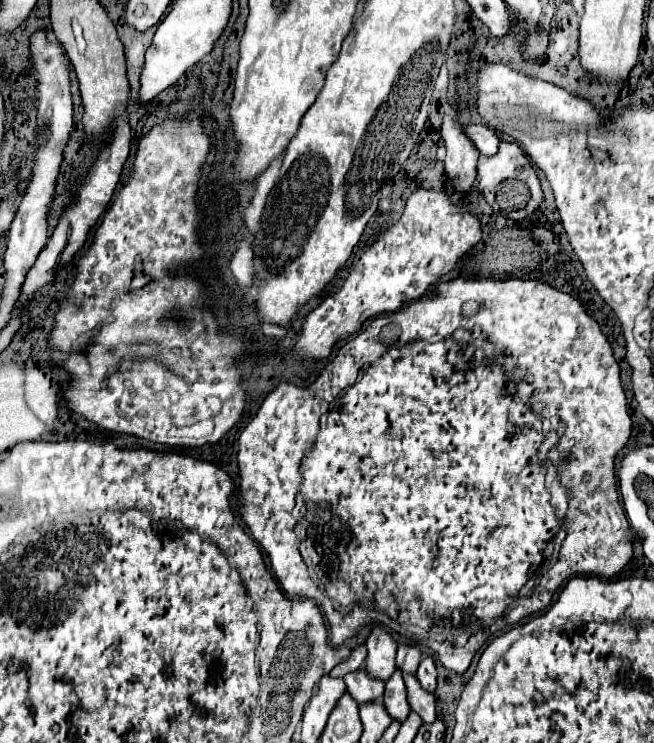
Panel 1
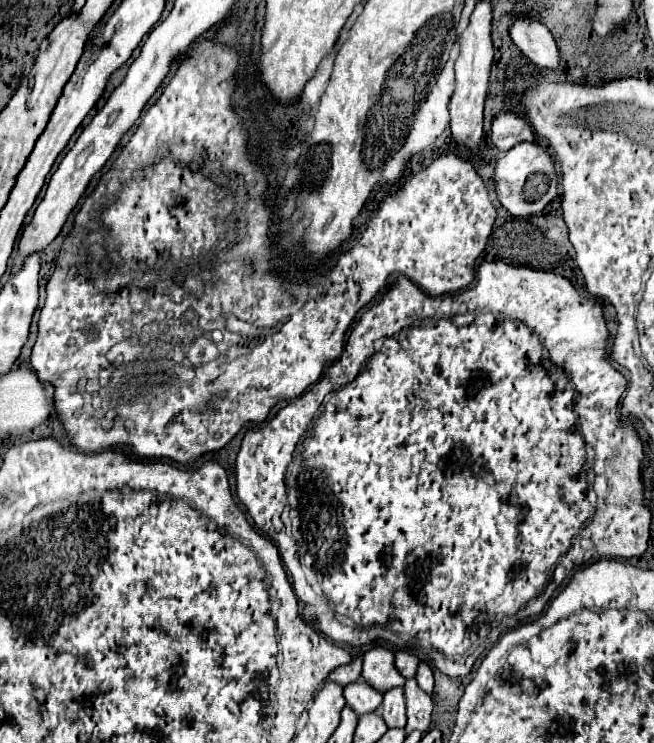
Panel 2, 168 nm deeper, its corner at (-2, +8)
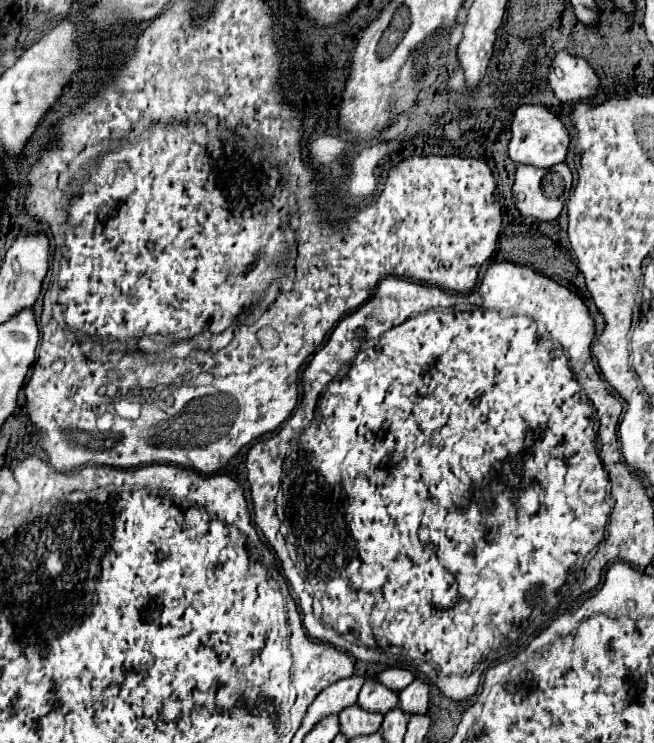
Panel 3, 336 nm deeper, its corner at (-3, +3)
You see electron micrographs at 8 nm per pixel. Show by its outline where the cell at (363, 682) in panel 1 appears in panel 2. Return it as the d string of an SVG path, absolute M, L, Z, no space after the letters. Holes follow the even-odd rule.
M357 681L357 683L347 685L343 689L343 697L345 697L347 705L355 711L357 717L377 711L377 707L383 701L383 695L375 689L371 689L371 685L367 685L365 681Z

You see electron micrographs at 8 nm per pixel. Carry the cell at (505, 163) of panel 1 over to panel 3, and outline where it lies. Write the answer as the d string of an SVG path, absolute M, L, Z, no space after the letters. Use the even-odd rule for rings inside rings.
M518 164L516 166L516 174L514 174L514 184L512 184L512 196L514 196L514 204L518 208L518 212L522 216L534 216L540 222L546 220L556 220L564 202L566 202L566 194L562 194L556 200L550 200L542 194L540 190L540 182L542 176L546 172L556 172L564 178L566 190L570 190L572 186L572 172L566 164L554 164L550 168L536 168L530 164Z

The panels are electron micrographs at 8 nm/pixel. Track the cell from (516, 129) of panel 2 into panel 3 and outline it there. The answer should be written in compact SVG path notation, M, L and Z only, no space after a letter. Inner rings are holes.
M540 104L520 106L512 116L510 132L512 132L512 138L508 142L508 156L516 164L532 164L532 166L548 168L552 164L564 162L568 144L570 144L570 136L564 124L554 114L550 114L546 106L540 106Z

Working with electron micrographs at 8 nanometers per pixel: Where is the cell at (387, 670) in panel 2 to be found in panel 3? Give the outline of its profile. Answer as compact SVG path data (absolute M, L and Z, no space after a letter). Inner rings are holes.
M366 678L364 686L362 686L360 694L358 694L358 704L364 710L386 714L388 710L398 706L398 692L386 688L376 678Z

